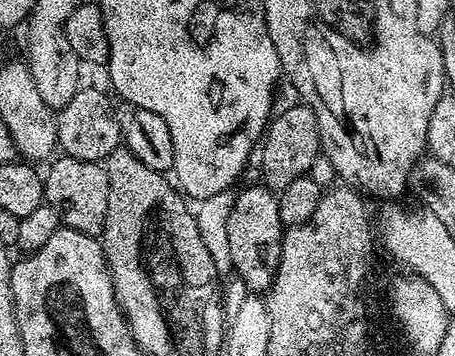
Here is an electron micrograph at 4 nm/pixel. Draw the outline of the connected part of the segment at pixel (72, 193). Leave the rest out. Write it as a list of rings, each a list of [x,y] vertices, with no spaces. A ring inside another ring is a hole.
[[[58,157],[51,160],[48,175],[43,176],[44,203],[58,213],[61,224],[78,233],[103,236],[108,200],[108,178],[100,163]]]

